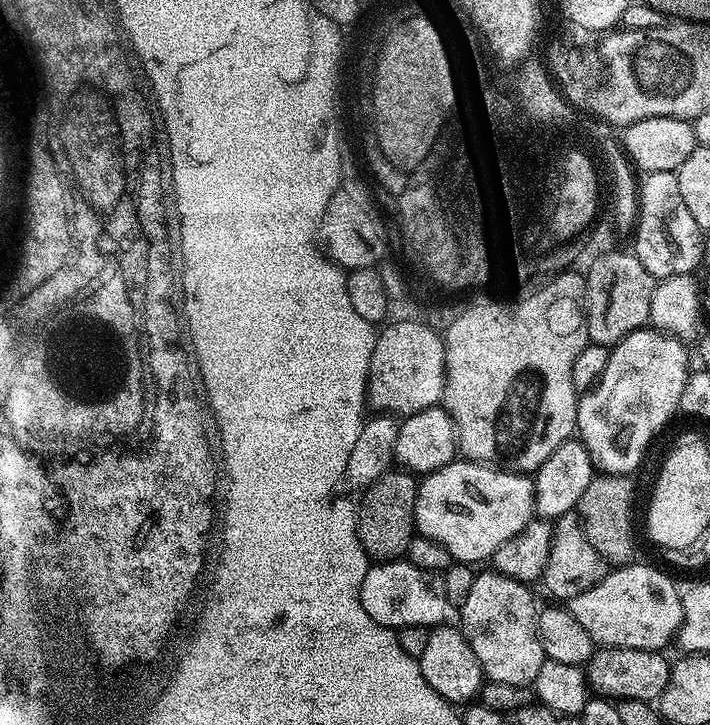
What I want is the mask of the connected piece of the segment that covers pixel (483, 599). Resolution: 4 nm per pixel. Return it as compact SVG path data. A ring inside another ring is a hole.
M477 571L473 575L468 593L463 600L459 601L460 621L458 621L458 627L460 633L466 638L470 650L474 650L475 657L479 660L481 673L488 680L506 682L516 687L531 685L538 678L538 670L542 670L546 659L536 633L538 603L536 604L535 598L532 597L533 589L498 571L487 571Z

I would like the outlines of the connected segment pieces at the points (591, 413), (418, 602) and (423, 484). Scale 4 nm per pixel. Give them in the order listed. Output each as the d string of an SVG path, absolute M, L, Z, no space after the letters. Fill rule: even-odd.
M641 330L639 332L632 332L627 338L625 338L625 340L621 340L619 344L615 345L615 347L609 351L606 370L602 374L600 381L579 397L576 406L576 432L578 433L579 440L586 446L586 450L590 454L593 465L595 465L601 473L632 474L632 471L643 462L644 451L647 450L648 443L651 442L652 436L658 435L659 432L667 426L668 419L670 419L672 415L677 415L680 407L680 399L682 398L682 390L686 386L686 382L690 375L690 367L688 368L688 352L683 347L685 347L685 345L675 336L667 335L659 330Z
M393 558L387 562L373 563L373 568L369 567L364 573L362 584L360 586L360 605L362 610L366 610L366 614L370 614L370 618L375 624L381 624L383 628L397 630L410 626L425 626L427 628L437 627L445 620L447 599L436 589L436 591L428 584L427 575L420 568L415 568L413 564L409 564L407 559Z
M457 458L419 481L412 514L415 531L423 539L441 544L453 561L476 566L533 519L534 484L527 475Z

